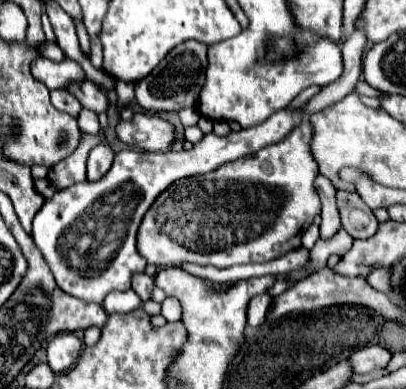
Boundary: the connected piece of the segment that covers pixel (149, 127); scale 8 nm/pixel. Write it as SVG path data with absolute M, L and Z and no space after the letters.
M135 113L131 121L119 121L115 131L123 143L151 153L165 153L175 141L175 127L169 121L147 113Z

